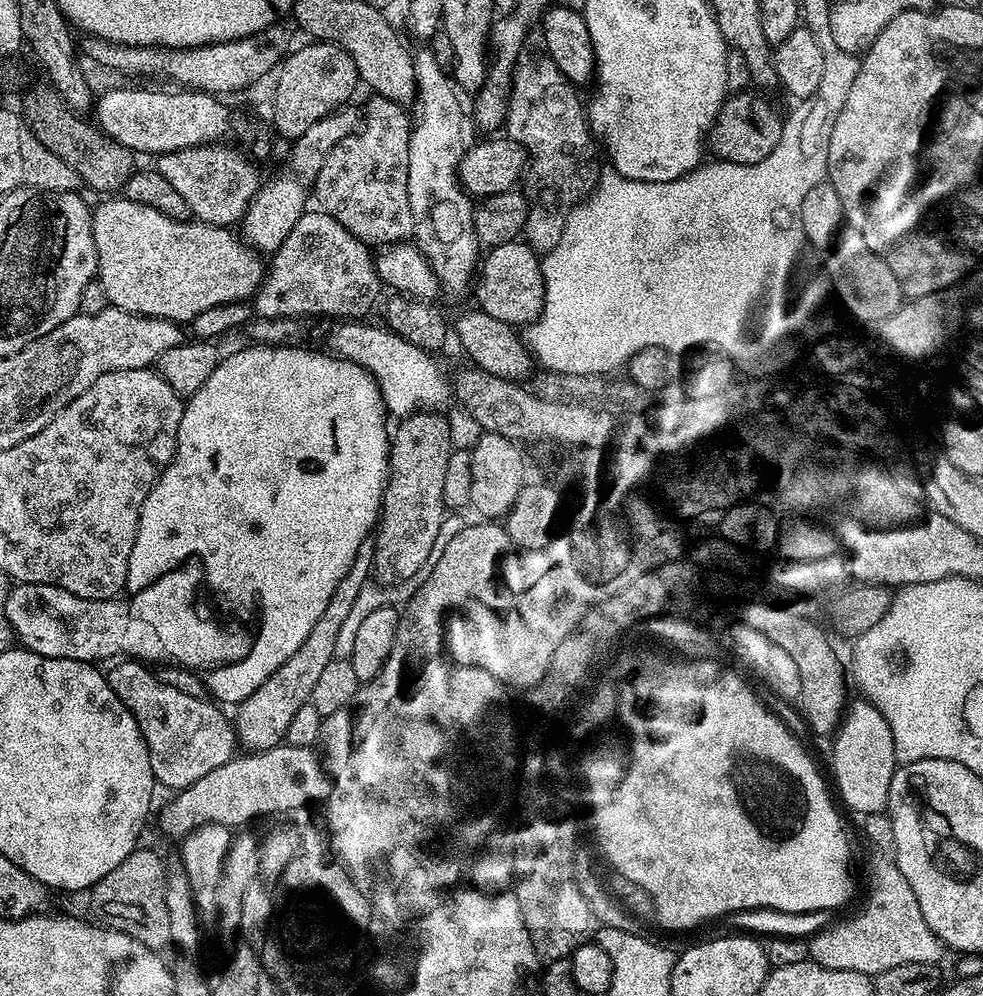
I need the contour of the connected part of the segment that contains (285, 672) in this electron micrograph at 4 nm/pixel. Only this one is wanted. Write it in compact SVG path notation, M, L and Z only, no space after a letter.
M344 606L326 609L322 618L318 618L314 630L306 634L306 642L302 642L302 646L298 646L298 650L294 650L294 654L290 654L290 658L286 658L286 662L282 662L282 666L278 666L278 670L274 670L274 674L270 674L270 678L254 690L254 694L235 705L234 727L241 749L249 753L270 750L284 740L284 731L290 726L294 714L309 703L311 690L317 685L322 670L336 656L334 642L338 642L338 629L348 613Z

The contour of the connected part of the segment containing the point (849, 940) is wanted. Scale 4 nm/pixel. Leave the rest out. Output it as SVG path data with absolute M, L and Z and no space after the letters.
M887 814L863 817L864 836L868 839L868 848L872 851L872 873L868 876L868 901L857 916L849 920L840 920L829 928L824 928L813 939L809 939L808 955L813 964L830 970L850 970L861 972L875 978L879 972L894 970L894 966L906 966L910 962L939 965L940 959L946 955L941 940L926 926L926 918L922 918L922 906L918 906L918 898L914 898L914 890L910 890L910 882L898 868L898 854L894 846L894 826Z

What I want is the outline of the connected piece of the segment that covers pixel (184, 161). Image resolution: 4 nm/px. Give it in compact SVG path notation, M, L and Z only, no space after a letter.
M217 142L214 144L199 144L193 148L182 148L177 152L165 152L155 161L154 167L162 174L162 178L170 181L170 186L186 198L186 206L189 213L195 219L201 220L203 224L219 224L221 226L232 226L243 217L244 211L252 200L253 194L258 187L256 180L256 168L251 164L253 161L247 155L243 156L236 148L231 148L228 142Z

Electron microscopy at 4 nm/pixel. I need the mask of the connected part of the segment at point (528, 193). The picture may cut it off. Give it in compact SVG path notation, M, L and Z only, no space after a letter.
M543 51L521 55L512 71L508 94L508 109L502 125L506 136L518 142L528 153L527 169L522 177L522 191L528 202L528 217L524 222L523 239L537 254L546 254L558 244L568 213L587 198L595 188L602 171L592 149L594 137L586 119L586 108L573 84L564 77L562 70Z

